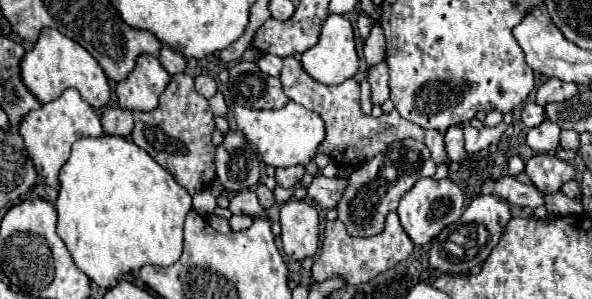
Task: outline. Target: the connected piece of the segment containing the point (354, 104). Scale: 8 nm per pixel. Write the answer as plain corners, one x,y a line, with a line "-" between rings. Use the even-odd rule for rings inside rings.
291,55
291,57
283,59
281,83
283,83
283,91
289,99
313,109
325,121
327,135
325,135
323,143
319,145
317,153
327,153
337,167
355,169
357,165
363,165
365,161
373,159
377,153
385,151
385,147
389,143
393,143
395,137
399,141
413,137
417,141
427,143
432,159
437,166
450,161
445,150
444,137
437,130
423,129
419,125
403,119
397,111
385,113
381,117
363,115
361,99
359,99
359,83
353,77
349,81
343,81
341,85
321,85
321,83
313,81
313,77
309,77
305,73
301,61

